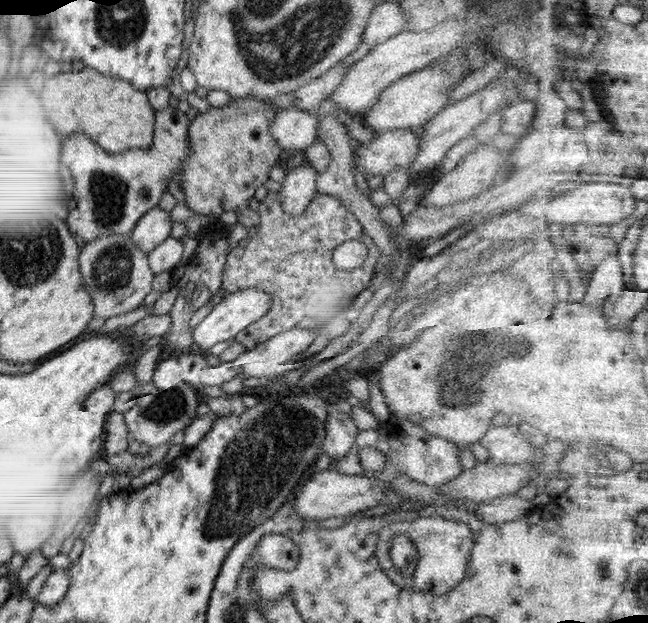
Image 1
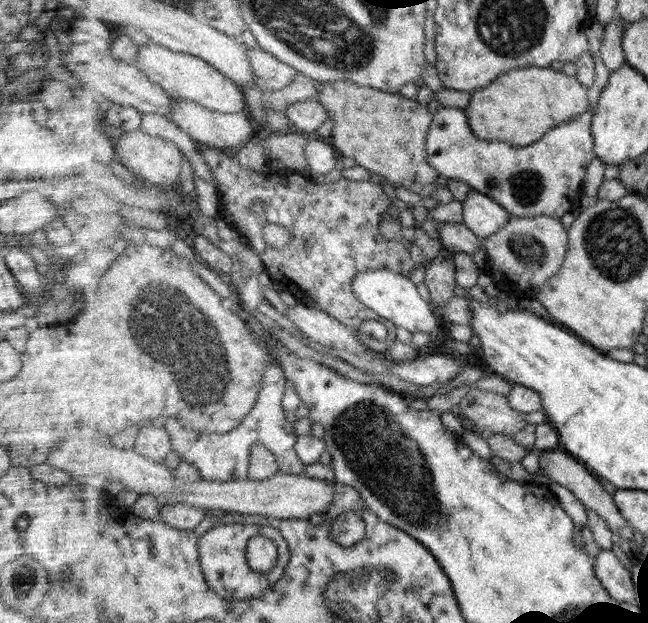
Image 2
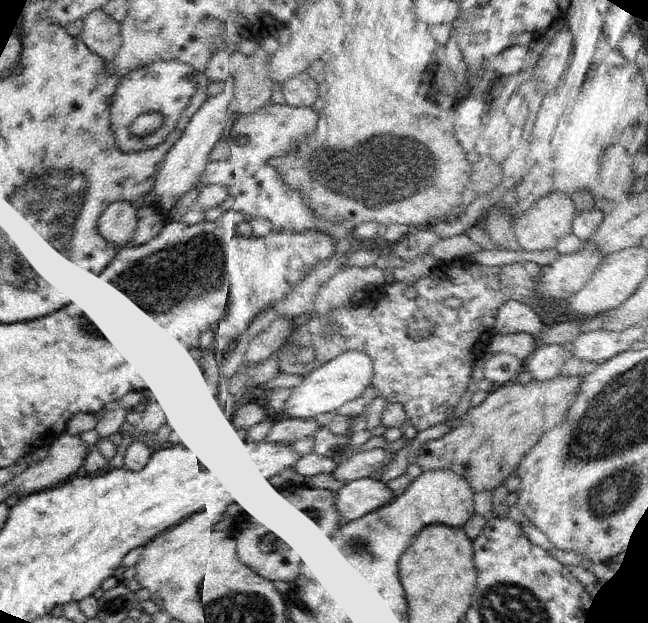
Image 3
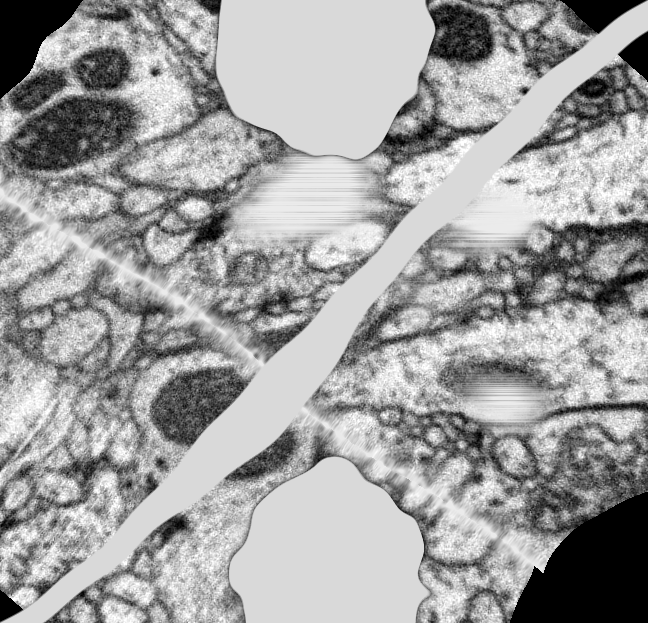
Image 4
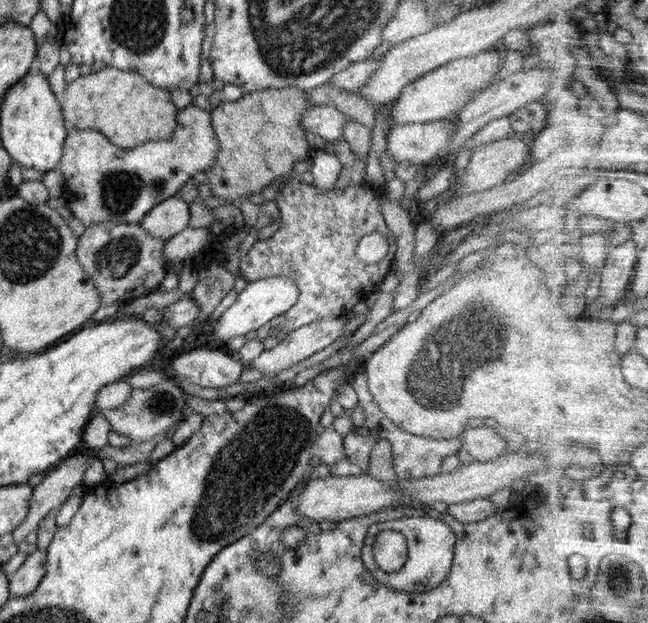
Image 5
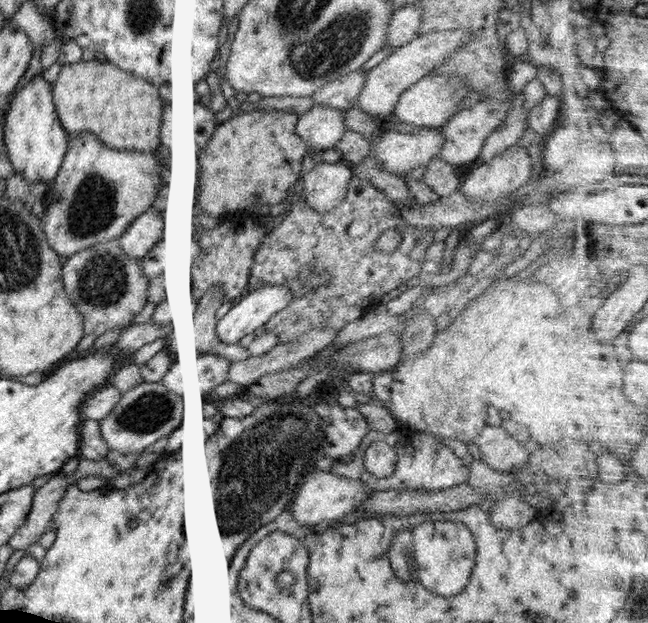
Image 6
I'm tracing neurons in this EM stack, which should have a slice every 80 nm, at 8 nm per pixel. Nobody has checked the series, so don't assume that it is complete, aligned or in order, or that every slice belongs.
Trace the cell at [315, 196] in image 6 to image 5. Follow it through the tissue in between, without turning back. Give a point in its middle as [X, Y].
[326, 166]

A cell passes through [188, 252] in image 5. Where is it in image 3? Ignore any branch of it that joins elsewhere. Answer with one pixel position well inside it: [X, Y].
[365, 462]

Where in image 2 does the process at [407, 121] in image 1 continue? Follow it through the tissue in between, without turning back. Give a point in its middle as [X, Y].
[184, 77]

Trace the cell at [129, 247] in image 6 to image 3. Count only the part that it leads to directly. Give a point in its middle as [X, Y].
[358, 496]

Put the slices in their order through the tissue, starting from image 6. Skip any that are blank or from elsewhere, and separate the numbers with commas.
6, 1, 5, 2, 3, 4

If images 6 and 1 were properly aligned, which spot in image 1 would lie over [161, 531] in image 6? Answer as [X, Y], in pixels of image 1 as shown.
[185, 536]

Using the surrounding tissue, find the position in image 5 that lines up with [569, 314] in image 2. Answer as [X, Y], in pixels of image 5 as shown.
[72, 314]

